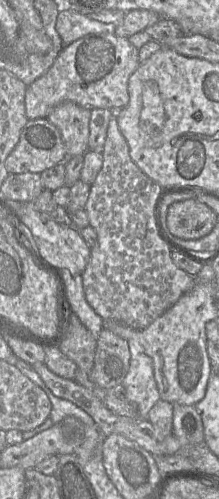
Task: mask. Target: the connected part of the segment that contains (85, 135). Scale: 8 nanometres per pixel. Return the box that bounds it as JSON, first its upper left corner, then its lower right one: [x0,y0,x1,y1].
[48,101,91,162]

